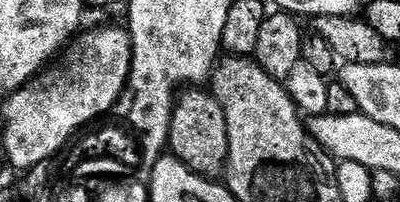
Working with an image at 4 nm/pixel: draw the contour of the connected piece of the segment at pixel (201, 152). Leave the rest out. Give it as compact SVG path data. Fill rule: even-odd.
M193 87L176 98L170 115L167 145L170 152L173 151L174 155L193 171L192 174L213 179L224 172L225 160L229 158L226 114L223 113L221 103L210 92L201 90L203 89Z

